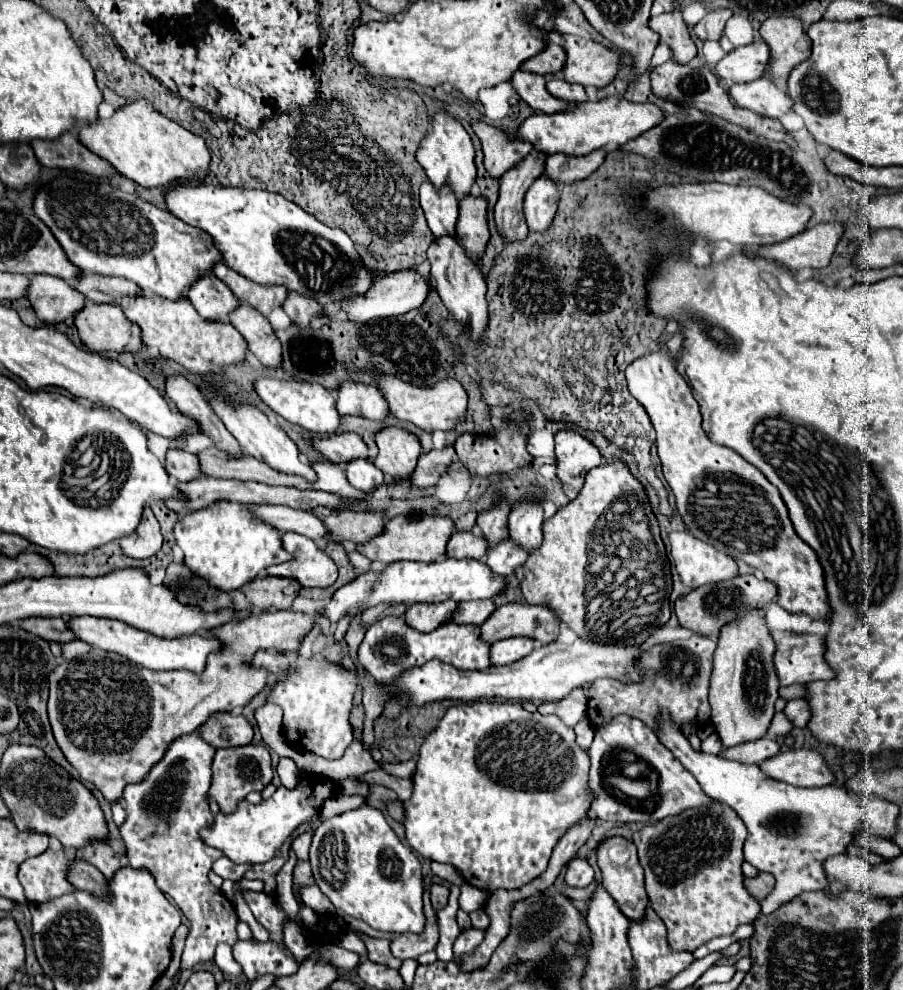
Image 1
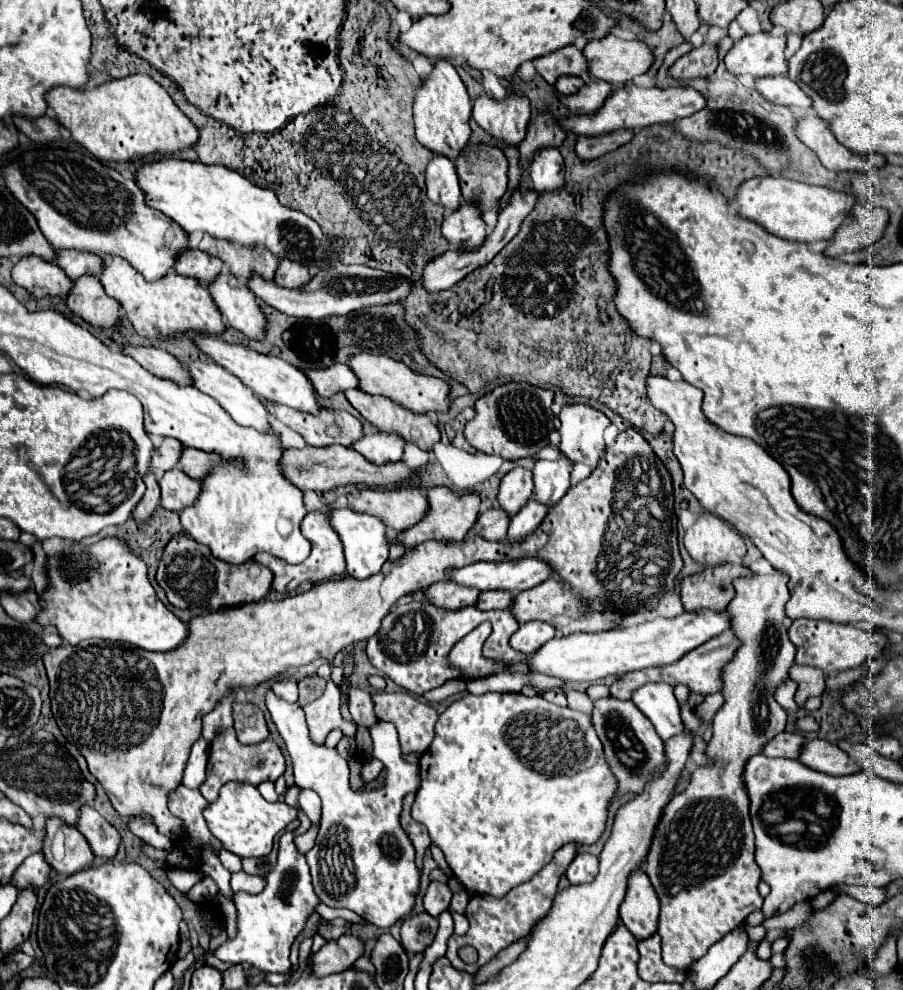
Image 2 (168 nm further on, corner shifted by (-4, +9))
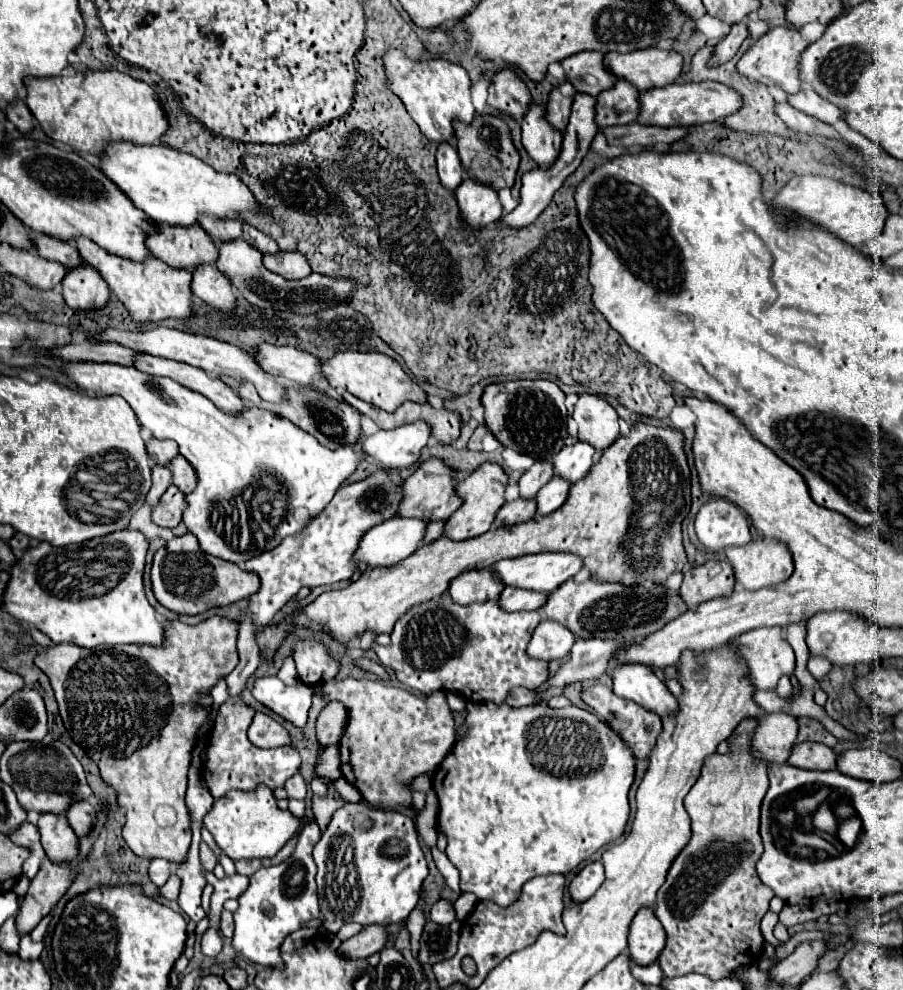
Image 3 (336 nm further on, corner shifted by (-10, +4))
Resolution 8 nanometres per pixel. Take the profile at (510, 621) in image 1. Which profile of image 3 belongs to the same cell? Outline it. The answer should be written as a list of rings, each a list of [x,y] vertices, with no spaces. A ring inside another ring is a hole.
[[[593,578],[585,582],[567,580],[563,588],[557,588],[549,594],[547,604],[541,608],[543,616],[563,626],[571,628],[575,636],[583,638],[617,638],[617,640],[641,640],[667,622],[675,620],[687,610],[687,604],[673,590],[663,588],[661,584],[637,582],[635,586],[597,582]],[[583,630],[583,632],[581,632]]]

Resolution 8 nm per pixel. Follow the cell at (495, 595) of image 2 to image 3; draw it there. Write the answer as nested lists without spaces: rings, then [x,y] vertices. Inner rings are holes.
[[[507,586],[501,592],[499,604],[501,608],[505,608],[507,612],[515,612],[515,610],[539,610],[545,602],[547,602],[549,594],[545,592],[531,592],[531,590],[521,590],[521,588],[511,588]]]

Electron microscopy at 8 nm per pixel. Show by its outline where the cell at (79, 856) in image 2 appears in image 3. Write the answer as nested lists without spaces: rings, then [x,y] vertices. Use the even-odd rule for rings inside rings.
[[[39,814],[37,828],[49,860],[67,862],[77,856],[79,838],[71,832],[71,826],[63,814]]]

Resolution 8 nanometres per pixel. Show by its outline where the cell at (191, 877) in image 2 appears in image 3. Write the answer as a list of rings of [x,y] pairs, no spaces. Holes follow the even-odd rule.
[[[171,872],[169,880],[159,888],[159,894],[161,894],[163,898],[167,898],[167,900],[177,900],[179,888],[181,888],[181,880],[179,880],[179,876],[177,876],[175,872]]]

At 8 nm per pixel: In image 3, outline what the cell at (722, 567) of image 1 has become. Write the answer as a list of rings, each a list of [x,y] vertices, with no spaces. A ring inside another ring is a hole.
[[[711,498],[699,508],[695,532],[703,546],[717,552],[727,546],[743,546],[751,540],[745,512],[725,498]]]

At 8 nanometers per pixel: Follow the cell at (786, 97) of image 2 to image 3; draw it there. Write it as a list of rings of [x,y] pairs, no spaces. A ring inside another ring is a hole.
[[[805,88],[793,96],[787,98],[791,104],[795,104],[795,108],[819,118],[825,124],[837,124],[843,120],[845,112],[841,108],[837,108],[835,104],[831,104],[829,100],[821,98],[813,88]]]

